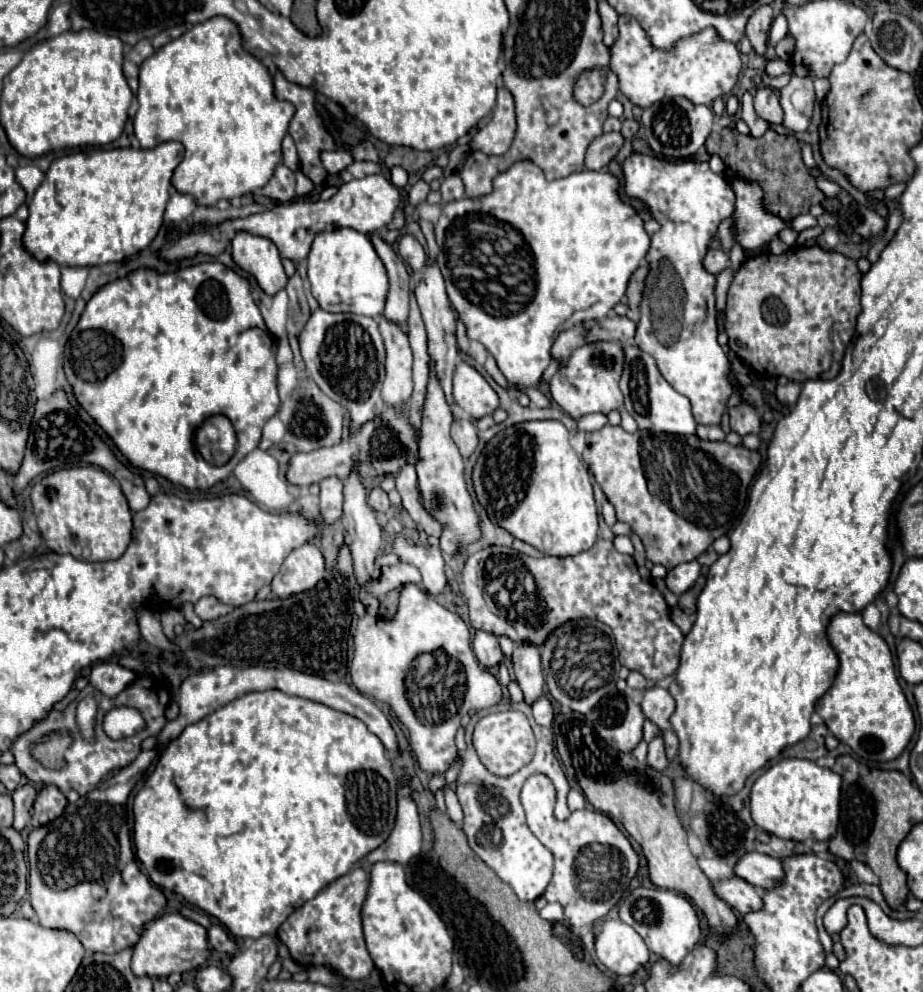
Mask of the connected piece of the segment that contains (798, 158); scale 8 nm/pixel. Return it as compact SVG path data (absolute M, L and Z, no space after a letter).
M724 127L710 133L708 153L718 153L724 165L736 177L758 183L764 189L766 207L782 219L792 219L800 213L808 213L814 201L824 199L824 193L816 187L816 179L804 167L800 143L794 135L778 135L776 131L768 129L760 139L754 139L750 135L740 135L738 131L730 131L728 127Z

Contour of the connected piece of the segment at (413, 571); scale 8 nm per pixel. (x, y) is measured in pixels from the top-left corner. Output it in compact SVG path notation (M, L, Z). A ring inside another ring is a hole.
M400 562L394 567L382 567L380 581L370 581L368 589L372 591L372 595L382 597L392 589L400 589L403 584L416 583L416 585L420 585L421 581L418 569L410 564Z

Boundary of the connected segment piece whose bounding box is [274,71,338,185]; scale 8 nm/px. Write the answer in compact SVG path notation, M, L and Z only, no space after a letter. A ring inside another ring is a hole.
M280 71L274 73L274 93L276 93L276 99L280 101L290 101L294 107L296 107L296 113L290 121L290 129L288 133L292 135L294 143L296 143L296 149L298 149L298 157L300 157L300 171L316 185L320 185L324 179L326 179L326 169L322 167L322 161L320 161L320 151L328 149L338 149L332 135L322 127L322 119L314 107L314 91L312 89L306 89L302 85L296 85L296 83L290 83L284 79L284 75Z

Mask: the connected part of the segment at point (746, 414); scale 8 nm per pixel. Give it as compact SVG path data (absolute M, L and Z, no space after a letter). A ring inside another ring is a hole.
M740 403L732 409L728 409L728 415L730 415L732 431L740 433L742 437L748 433L760 433L760 429L762 429L762 419L758 417L756 409L748 403Z

